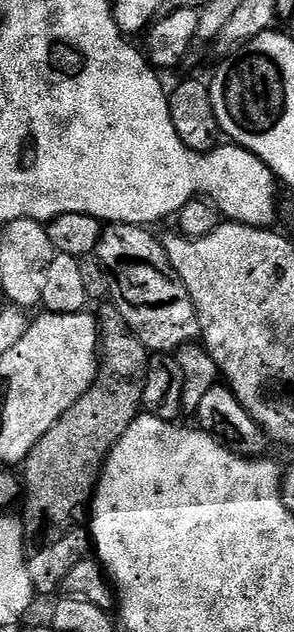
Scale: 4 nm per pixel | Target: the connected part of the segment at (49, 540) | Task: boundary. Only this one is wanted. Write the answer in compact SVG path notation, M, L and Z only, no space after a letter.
M107 308L103 314L100 314L100 365L92 388L88 388L88 392L80 400L76 400L76 404L72 404L72 408L68 408L68 412L64 412L64 416L60 416L60 420L56 420L56 424L52 424L52 428L48 432L44 432L44 436L40 436L36 448L32 448L32 452L26 457L25 463L21 467L21 470L23 470L22 474L20 473L20 482L24 487L26 507L23 508L22 514L20 513L20 518L24 523L24 537L26 539L26 567L32 576L32 584L35 591L39 595L54 593L57 595L62 589L62 582L68 576L68 572L72 572L72 568L76 568L78 561L91 549L92 539L88 525L88 511L94 500L94 491L99 478L102 477L102 470L106 466L106 459L114 451L114 445L122 439L124 432L128 432L128 428L140 417L140 411L143 409L142 393L146 391L147 369L148 351L146 347L142 346L140 340L127 331L126 321L119 316L118 311L113 308Z

